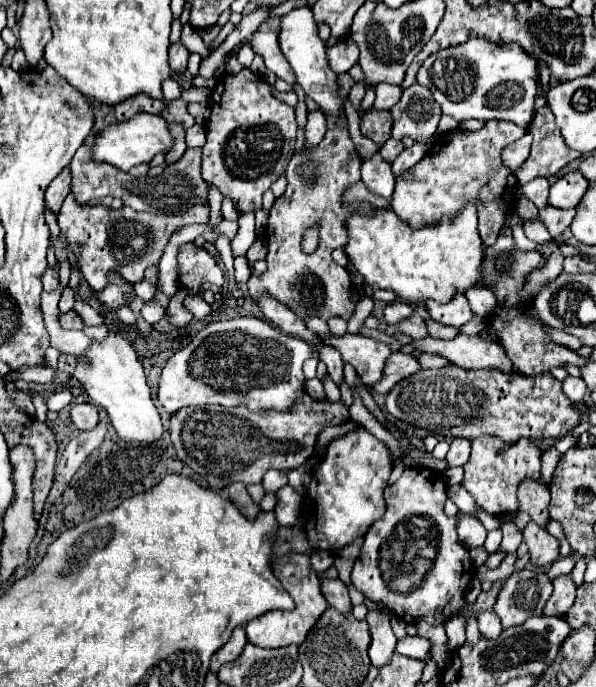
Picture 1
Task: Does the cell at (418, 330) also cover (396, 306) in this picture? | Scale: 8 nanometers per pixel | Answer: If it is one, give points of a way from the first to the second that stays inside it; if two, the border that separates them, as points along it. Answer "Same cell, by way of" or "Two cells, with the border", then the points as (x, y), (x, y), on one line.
Two cells, with the border (385, 326), (399, 324), (401, 323), (401, 321), (409, 319), (409, 317), (411, 317), (413, 313), (416, 313)

